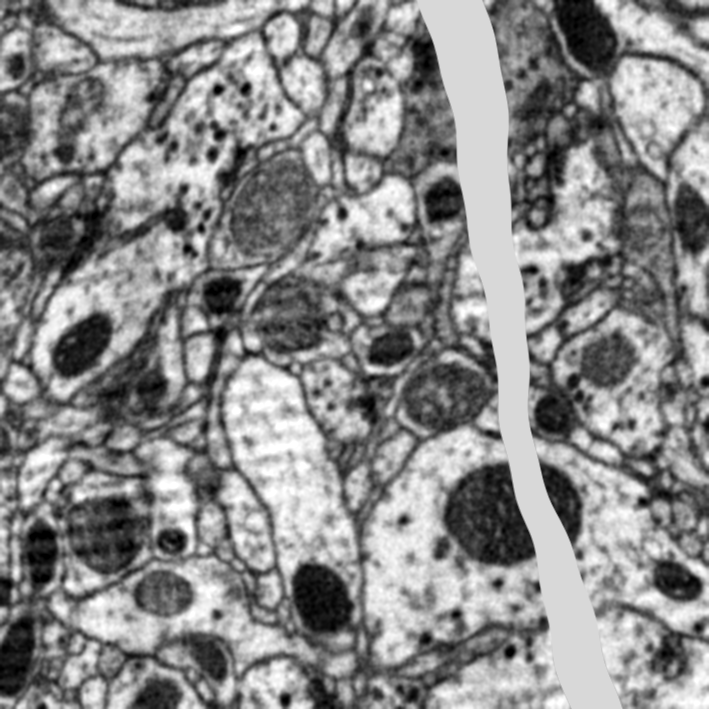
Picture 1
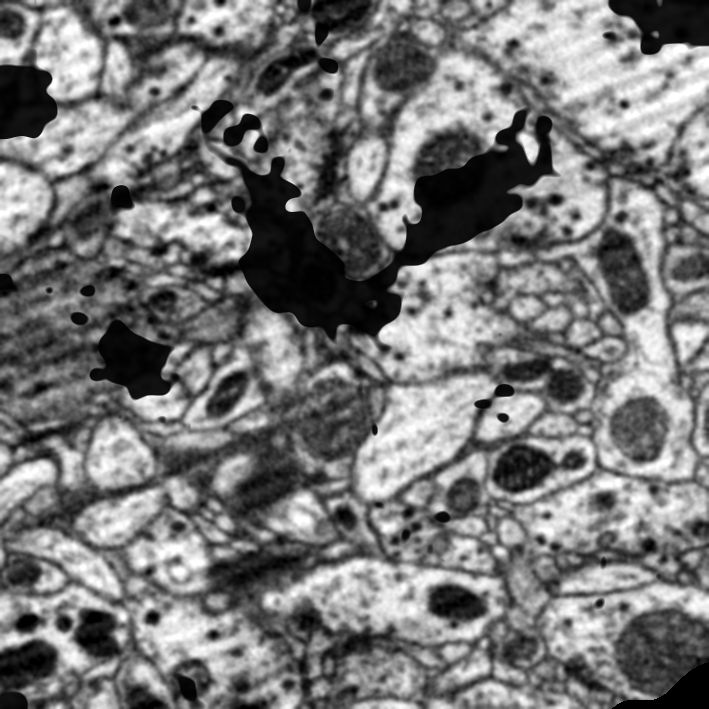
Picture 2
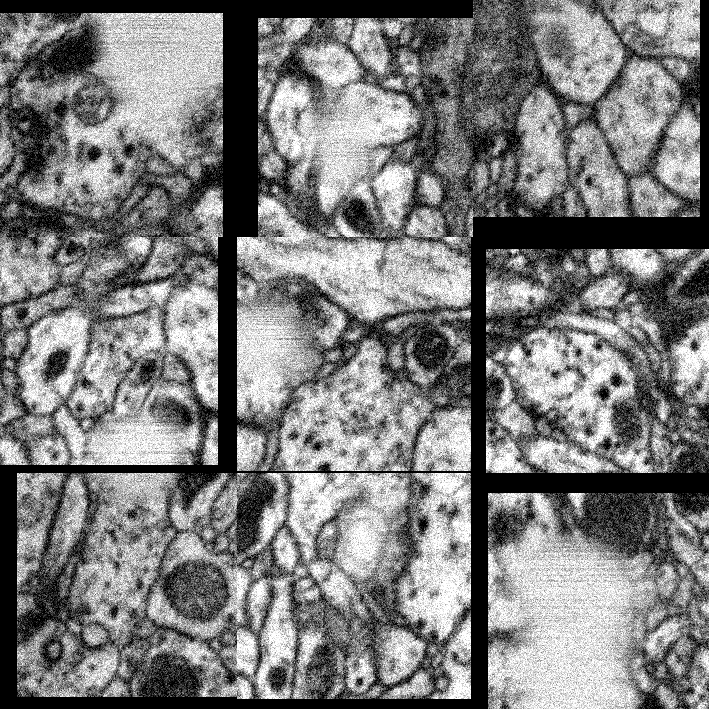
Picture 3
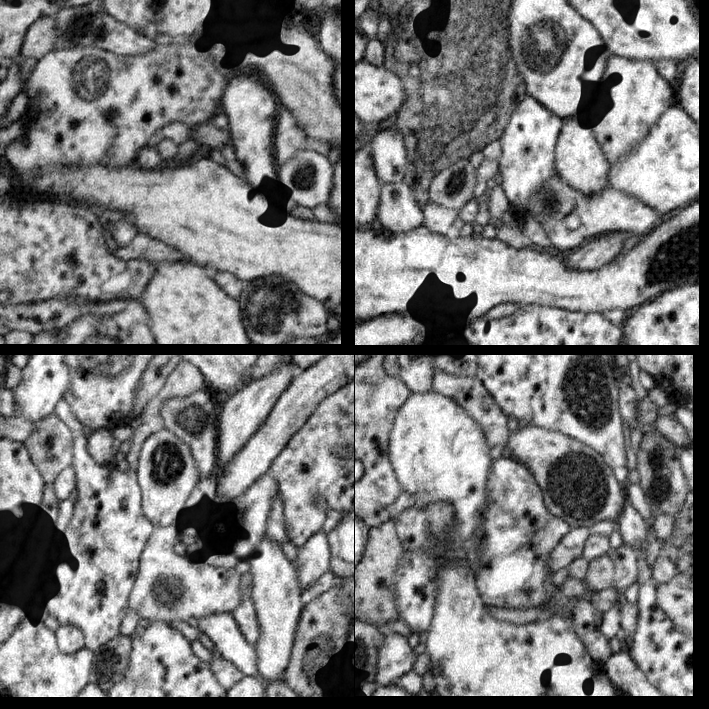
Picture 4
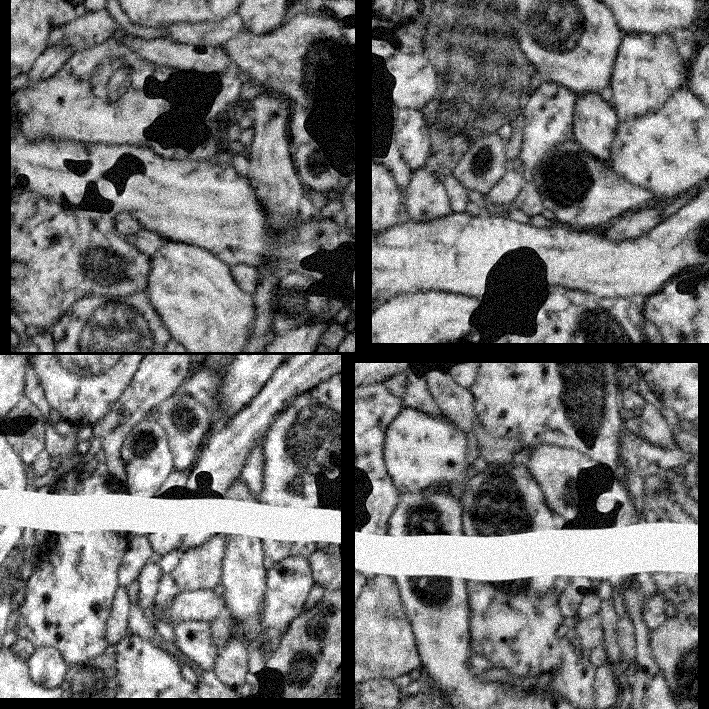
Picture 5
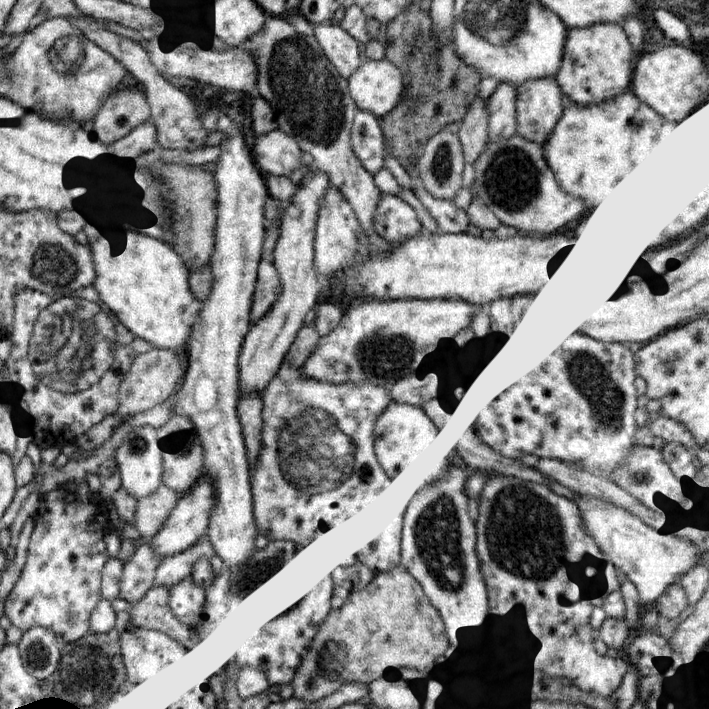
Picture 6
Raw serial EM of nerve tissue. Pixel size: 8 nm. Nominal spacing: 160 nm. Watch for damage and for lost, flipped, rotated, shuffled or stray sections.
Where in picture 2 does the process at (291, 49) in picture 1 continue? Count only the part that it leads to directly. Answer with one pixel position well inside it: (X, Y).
(110, 522)

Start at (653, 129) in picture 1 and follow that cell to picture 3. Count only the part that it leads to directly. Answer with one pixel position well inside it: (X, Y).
(582, 54)

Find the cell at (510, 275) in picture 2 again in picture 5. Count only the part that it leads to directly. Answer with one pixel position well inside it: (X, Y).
(333, 569)

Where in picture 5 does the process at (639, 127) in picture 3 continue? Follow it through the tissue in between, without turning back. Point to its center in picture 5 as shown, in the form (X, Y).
(650, 69)

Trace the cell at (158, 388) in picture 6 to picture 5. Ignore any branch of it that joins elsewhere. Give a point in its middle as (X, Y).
(163, 373)

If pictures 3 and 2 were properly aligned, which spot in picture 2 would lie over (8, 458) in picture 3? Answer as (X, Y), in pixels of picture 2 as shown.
(571, 624)

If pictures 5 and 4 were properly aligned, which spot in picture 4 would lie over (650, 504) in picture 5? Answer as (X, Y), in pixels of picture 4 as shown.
(645, 503)

